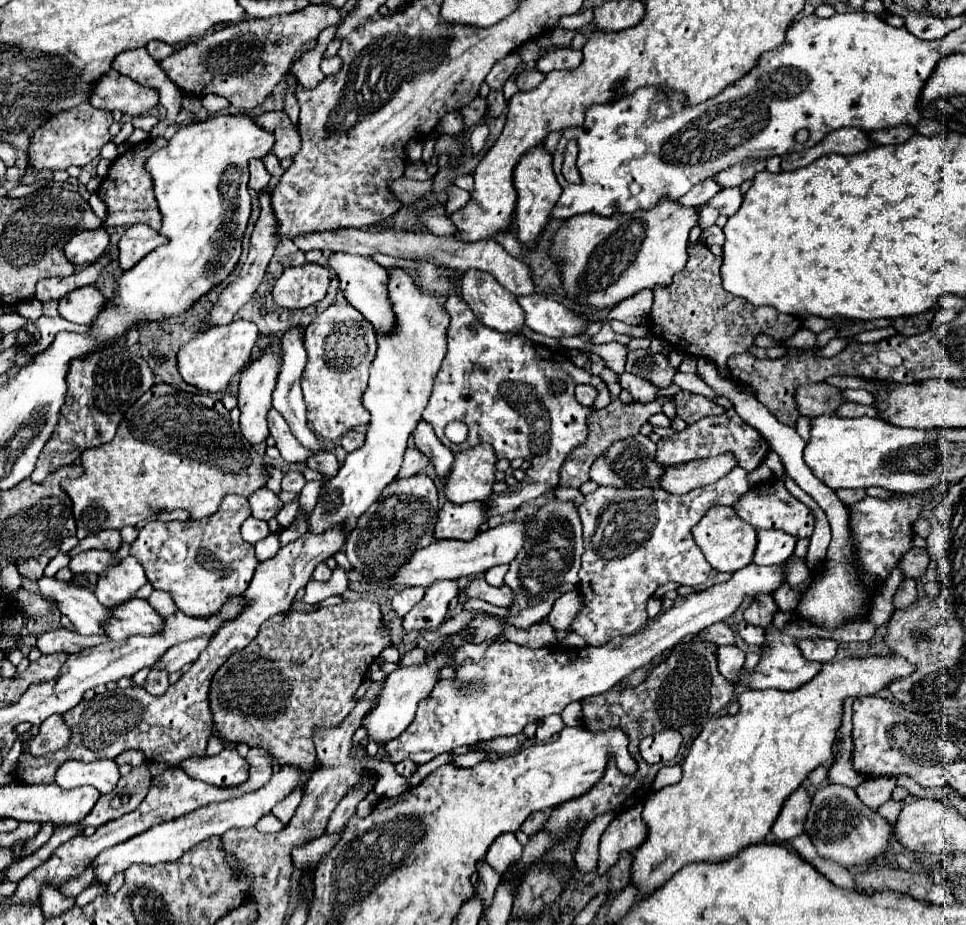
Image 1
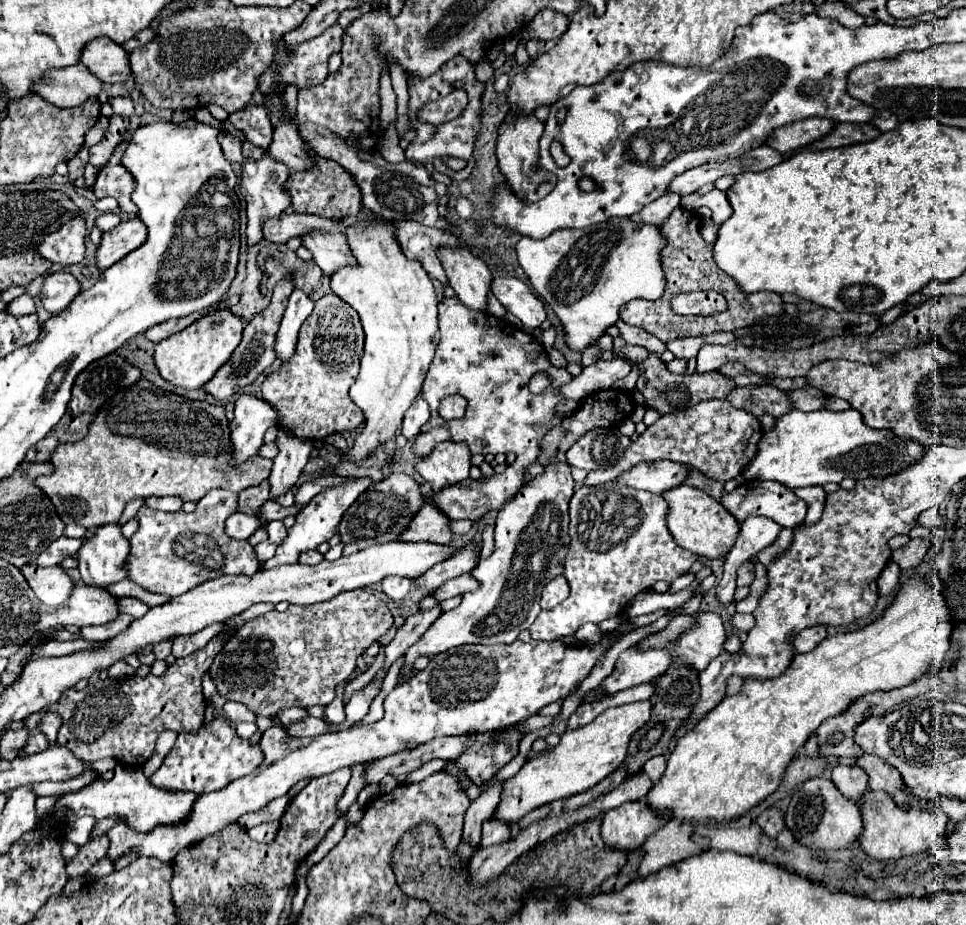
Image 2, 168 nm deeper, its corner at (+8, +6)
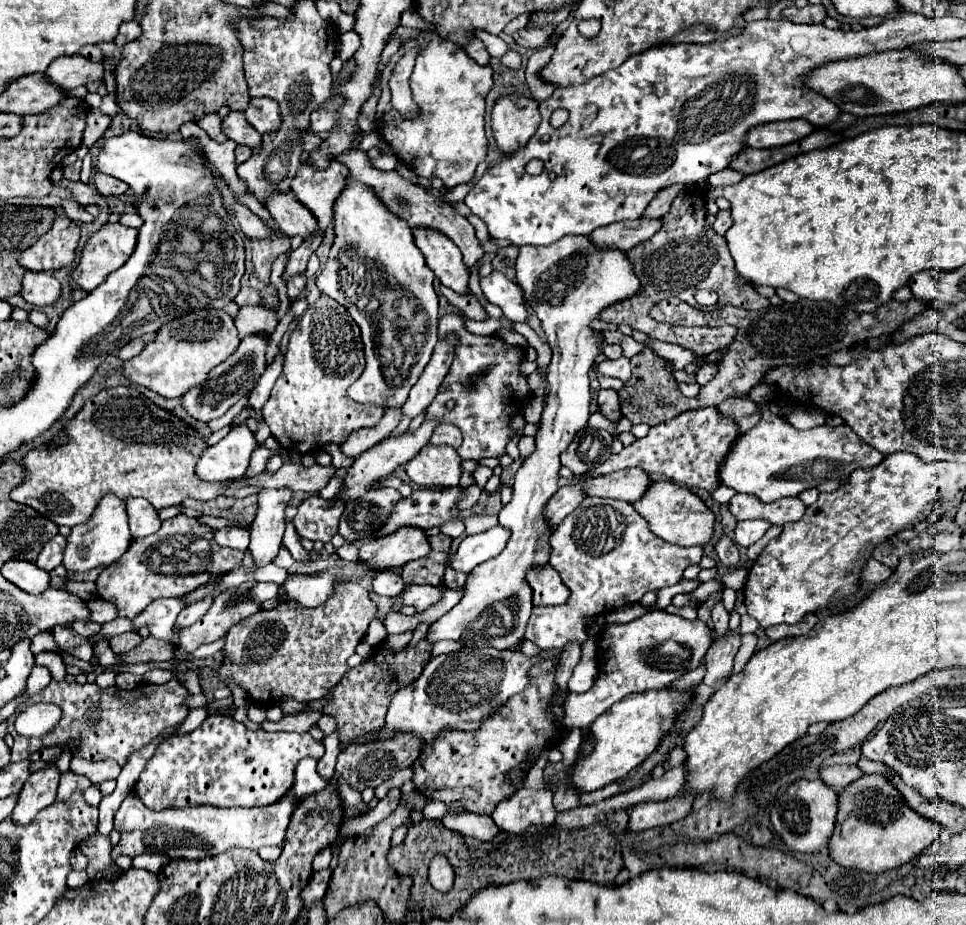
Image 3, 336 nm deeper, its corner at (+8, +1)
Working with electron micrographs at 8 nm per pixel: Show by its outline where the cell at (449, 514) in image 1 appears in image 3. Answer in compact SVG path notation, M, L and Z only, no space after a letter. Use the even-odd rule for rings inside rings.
M400 528L392 536L384 536L384 538L372 540L372 542L364 542L360 546L358 560L364 560L364 564L368 564L368 568L372 568L372 570L398 570L400 566L404 566L410 560L424 558L428 552L430 552L430 544L428 544L424 530L420 530L420 528Z

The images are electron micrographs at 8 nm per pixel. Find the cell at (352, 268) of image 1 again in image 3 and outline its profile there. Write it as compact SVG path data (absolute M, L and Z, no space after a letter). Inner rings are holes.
M286 192L280 196L270 196L268 204L264 204L270 216L278 222L282 234L286 236L302 236L304 240L314 234L316 218L312 212L296 200L294 192Z

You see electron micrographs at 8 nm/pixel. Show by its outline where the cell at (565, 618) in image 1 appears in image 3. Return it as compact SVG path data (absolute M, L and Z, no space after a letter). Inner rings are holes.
M532 566L524 578L532 586L532 602L534 606L552 606L566 604L570 592L566 584L560 580L558 572L550 566Z

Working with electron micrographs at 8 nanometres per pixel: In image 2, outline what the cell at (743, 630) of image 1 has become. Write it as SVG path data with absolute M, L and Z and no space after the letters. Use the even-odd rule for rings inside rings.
M734 613L734 617L730 619L732 627L738 631L738 633L748 633L752 627L754 627L754 615L750 613Z

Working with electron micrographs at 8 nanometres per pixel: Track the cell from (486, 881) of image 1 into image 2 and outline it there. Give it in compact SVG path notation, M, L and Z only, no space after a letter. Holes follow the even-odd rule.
M500 783L490 787L486 793L482 793L478 799L474 799L470 809L466 811L462 839L464 839L464 843L472 845L474 849L480 849L480 827L482 827L484 819L492 817L492 811L496 809L496 805L500 801L500 789L502 789Z

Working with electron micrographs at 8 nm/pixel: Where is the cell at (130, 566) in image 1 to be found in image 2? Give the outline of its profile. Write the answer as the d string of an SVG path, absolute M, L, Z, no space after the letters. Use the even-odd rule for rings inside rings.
M120 525L98 527L96 535L90 541L84 541L78 551L82 581L90 587L108 587L126 579L128 555L130 545L120 533Z

